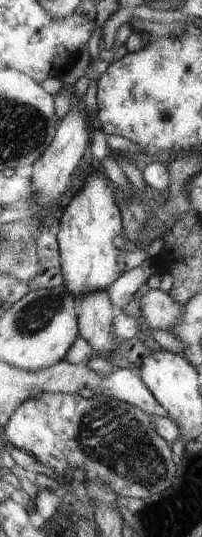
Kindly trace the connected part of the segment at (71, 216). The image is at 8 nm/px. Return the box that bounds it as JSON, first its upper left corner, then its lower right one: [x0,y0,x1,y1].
[57,164,152,300]

